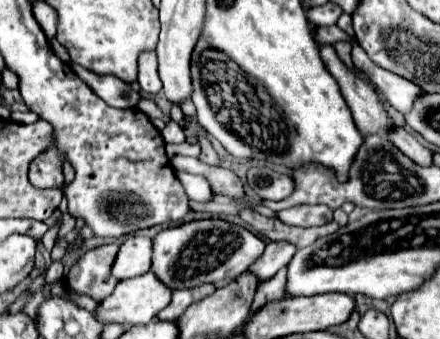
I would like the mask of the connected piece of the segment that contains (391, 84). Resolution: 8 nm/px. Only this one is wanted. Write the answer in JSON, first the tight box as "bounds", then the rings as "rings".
{"bounds":[352,44,424,114],"rings":[[[358,44],[352,46],[352,60],[354,60],[354,66],[362,70],[384,92],[388,102],[402,114],[408,114],[414,108],[416,98],[424,94],[424,90],[420,90],[414,82],[370,62],[368,54]]]}

